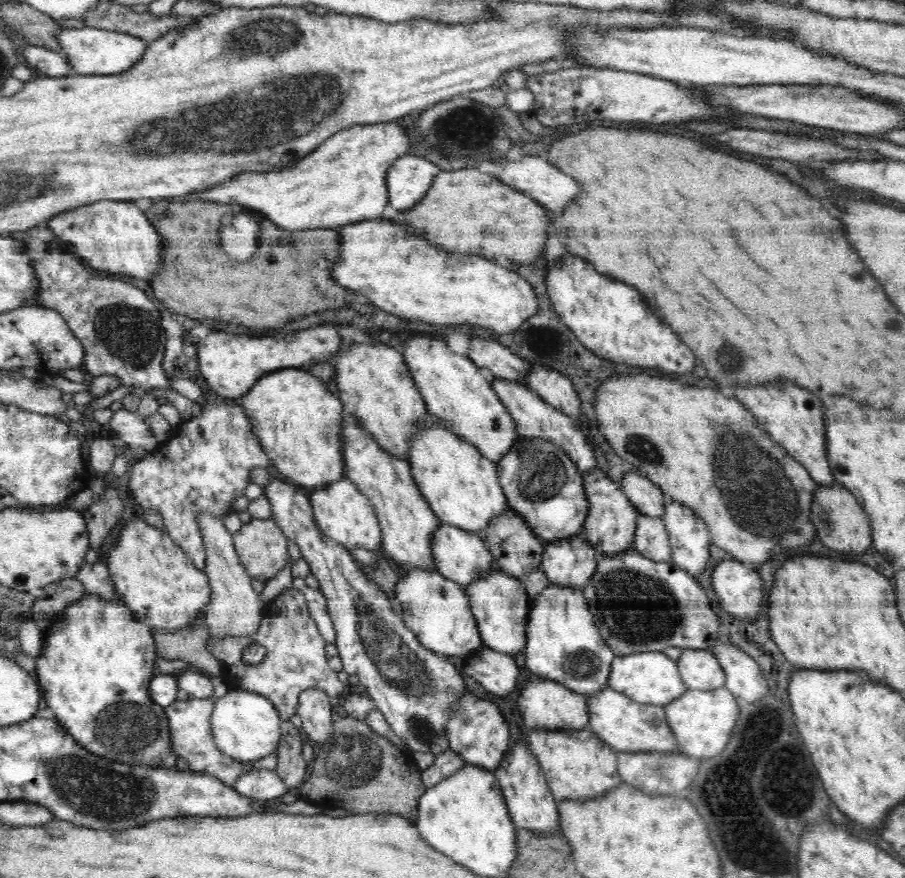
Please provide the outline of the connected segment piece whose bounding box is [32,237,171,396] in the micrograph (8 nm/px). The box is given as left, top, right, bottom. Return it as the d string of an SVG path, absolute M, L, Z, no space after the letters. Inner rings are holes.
M56 237L53 240L53 248L49 243L42 258L32 261L32 269L36 271L36 279L38 279L38 303L46 309L56 310L67 322L70 331L74 337L84 347L84 360L82 370L89 378L102 376L116 376L120 386L132 386L140 395L150 395L152 390L170 390L170 379L161 368L162 359L164 358L164 347L168 336L161 326L161 318L159 306L150 301L150 298L136 286L126 284L122 280L114 280L114 278L98 278L90 272L90 268L80 263L80 257L76 252L62 253L56 252L60 239Z

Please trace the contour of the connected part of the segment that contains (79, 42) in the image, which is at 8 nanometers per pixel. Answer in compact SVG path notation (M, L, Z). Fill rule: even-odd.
M96 27L62 29L57 34L61 53L70 63L73 74L113 75L131 69L143 57L148 41L120 31L104 30Z

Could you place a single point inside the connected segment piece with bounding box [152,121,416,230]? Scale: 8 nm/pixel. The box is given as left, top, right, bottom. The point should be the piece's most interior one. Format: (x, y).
(344, 181)

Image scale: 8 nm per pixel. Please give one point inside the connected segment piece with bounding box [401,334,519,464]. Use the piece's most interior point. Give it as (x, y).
(452, 387)

